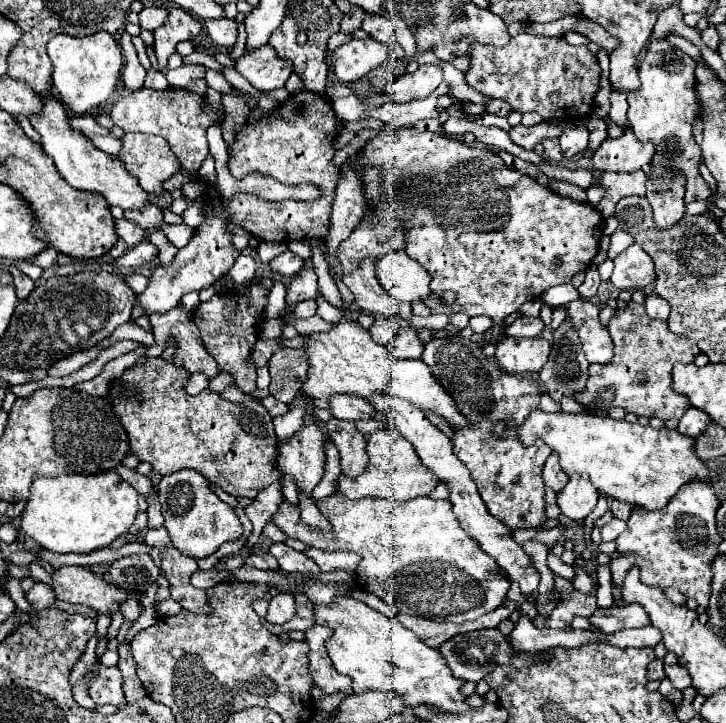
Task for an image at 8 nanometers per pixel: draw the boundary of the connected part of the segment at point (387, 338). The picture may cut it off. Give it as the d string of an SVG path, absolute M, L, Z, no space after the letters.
M377 318L369 330L371 338L383 346L387 346L387 342L391 342L391 338L397 332L399 332L399 320L397 318Z

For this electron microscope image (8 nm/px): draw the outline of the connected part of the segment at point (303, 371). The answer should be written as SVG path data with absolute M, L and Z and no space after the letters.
M281 348L269 360L271 394L289 404L307 380L307 354L303 348Z

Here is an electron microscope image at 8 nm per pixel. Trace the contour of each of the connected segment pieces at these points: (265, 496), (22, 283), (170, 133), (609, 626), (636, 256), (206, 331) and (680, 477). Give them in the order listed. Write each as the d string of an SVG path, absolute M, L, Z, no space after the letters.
M277 480L275 484L271 484L269 488L261 490L259 496L253 500L253 504L249 504L245 508L245 514L249 516L249 520L253 522L253 532L247 538L247 546L251 548L257 540L259 534L263 532L263 526L271 520L271 516L279 510L279 504L283 502L283 492L281 492L281 482Z
M11 266L11 276L13 276L13 280L15 280L17 298L19 298L19 300L27 298L27 296L31 294L31 290L33 290L33 280L31 280L29 276L25 276L23 272L19 272L15 266Z
M139 88L133 94L115 102L111 110L111 118L115 126L119 126L123 132L147 132L147 134L163 136L183 168L199 170L201 162L209 154L205 130L211 122L217 120L217 114L209 108L207 100L197 94L179 88L169 88L165 92Z
M629 604L629 606L623 606L623 608L611 606L607 610L597 608L595 614L589 618L589 622L605 634L617 632L617 630L623 630L623 628L649 626L649 618L639 604Z
M631 244L625 252L615 258L615 270L611 284L619 290L643 290L655 280L655 268L651 256L645 254L637 244Z
M253 282L243 296L229 294L225 298L225 296L217 296L215 294L209 302L201 302L199 308L195 310L195 324L201 330L201 340L203 340L203 344L207 348L207 352L215 358L215 362L219 364L219 368L223 372L227 372L227 374L233 376L235 384L245 393L257 390L257 384L255 384L255 380L257 380L257 368L251 362L251 348L253 348L255 340L257 340L257 324L261 322L261 314L263 314L265 304L267 304L267 292L263 290L263 286L259 282Z
M533 410L521 426L515 428L523 446L543 440L561 462L565 474L587 474L591 484L605 496L645 506L647 510L663 508L669 498L691 478L709 478L707 466L693 452L693 438L669 428L651 428L613 420L595 414L543 412Z

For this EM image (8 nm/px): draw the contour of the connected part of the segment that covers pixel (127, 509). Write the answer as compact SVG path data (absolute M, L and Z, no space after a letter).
M115 470L95 476L67 474L59 478L35 478L21 516L21 530L43 550L89 554L129 532L137 514L137 496L135 488Z

